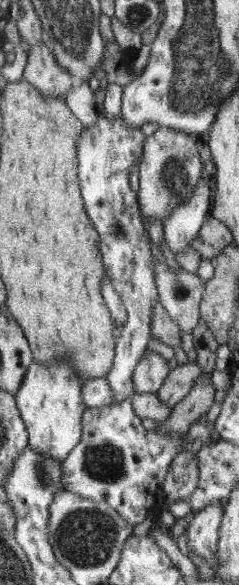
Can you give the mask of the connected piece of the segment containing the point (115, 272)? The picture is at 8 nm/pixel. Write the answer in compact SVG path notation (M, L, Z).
M98 110L98 121L85 127L77 137L78 178L84 207L99 233L102 263L127 311L126 324L117 337L113 366L105 375L115 393L112 404L131 399L133 395L132 372L152 338L152 313L159 301L148 227L140 218L137 194L130 189L128 181L130 168L143 158L146 138L141 127L129 128L122 118L108 121L102 110Z

